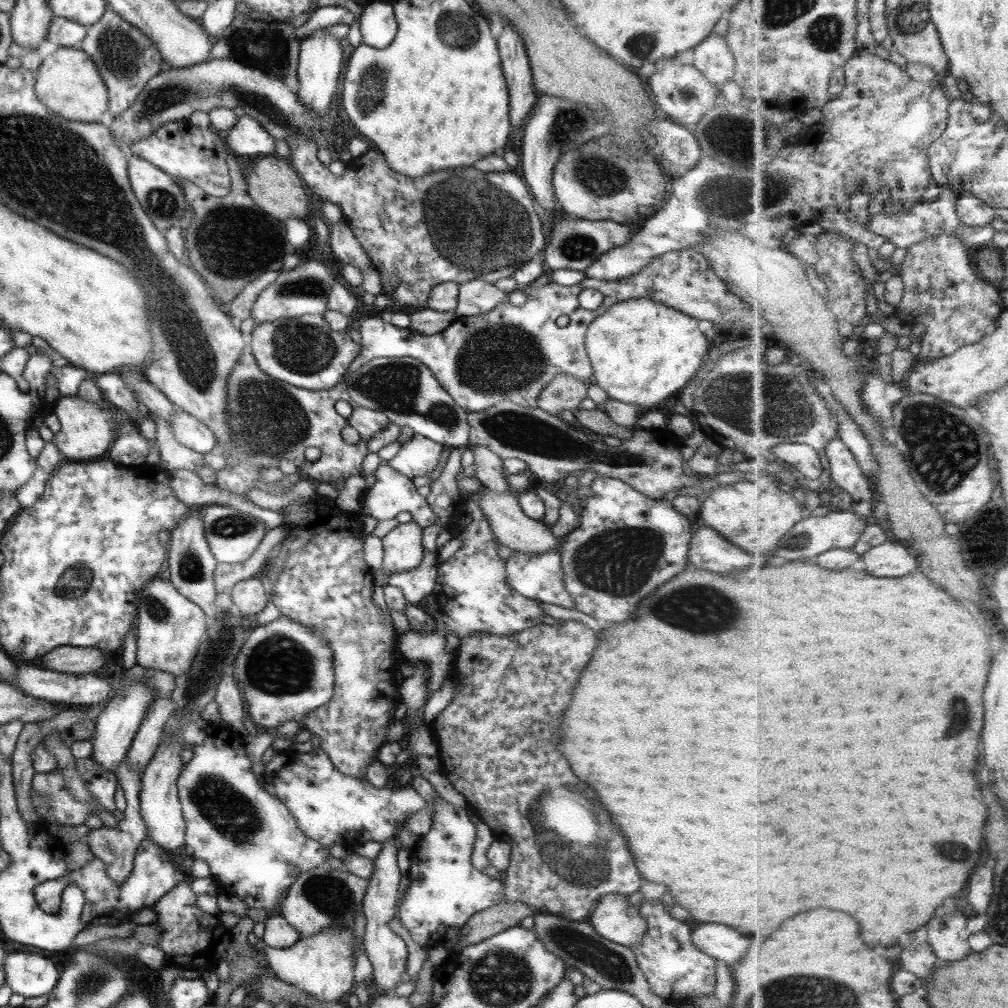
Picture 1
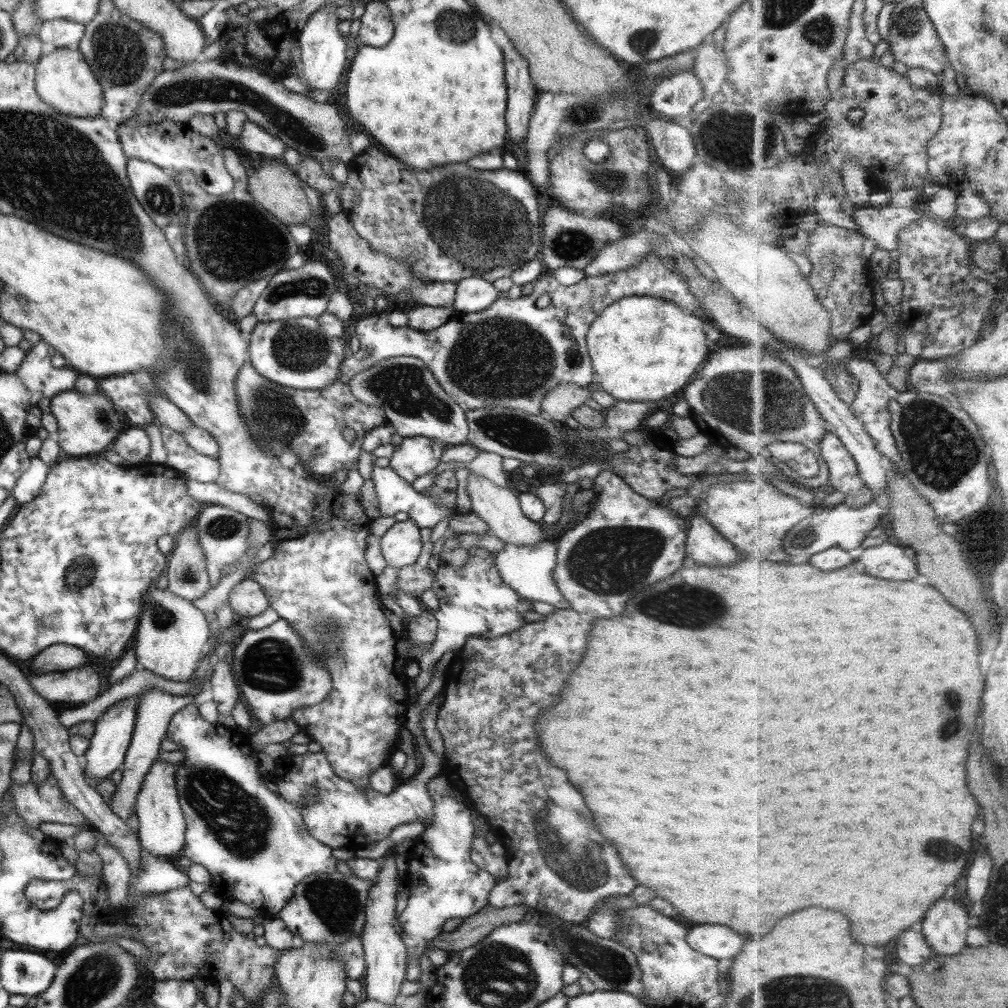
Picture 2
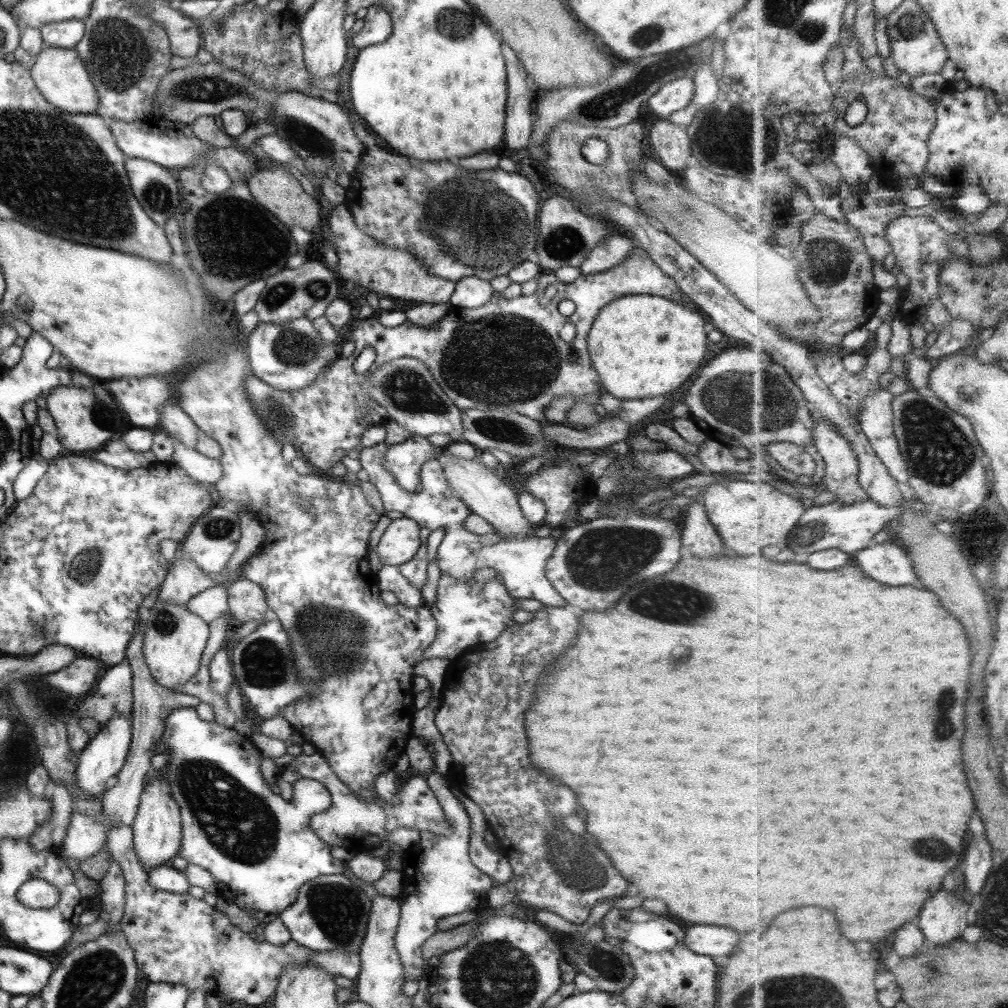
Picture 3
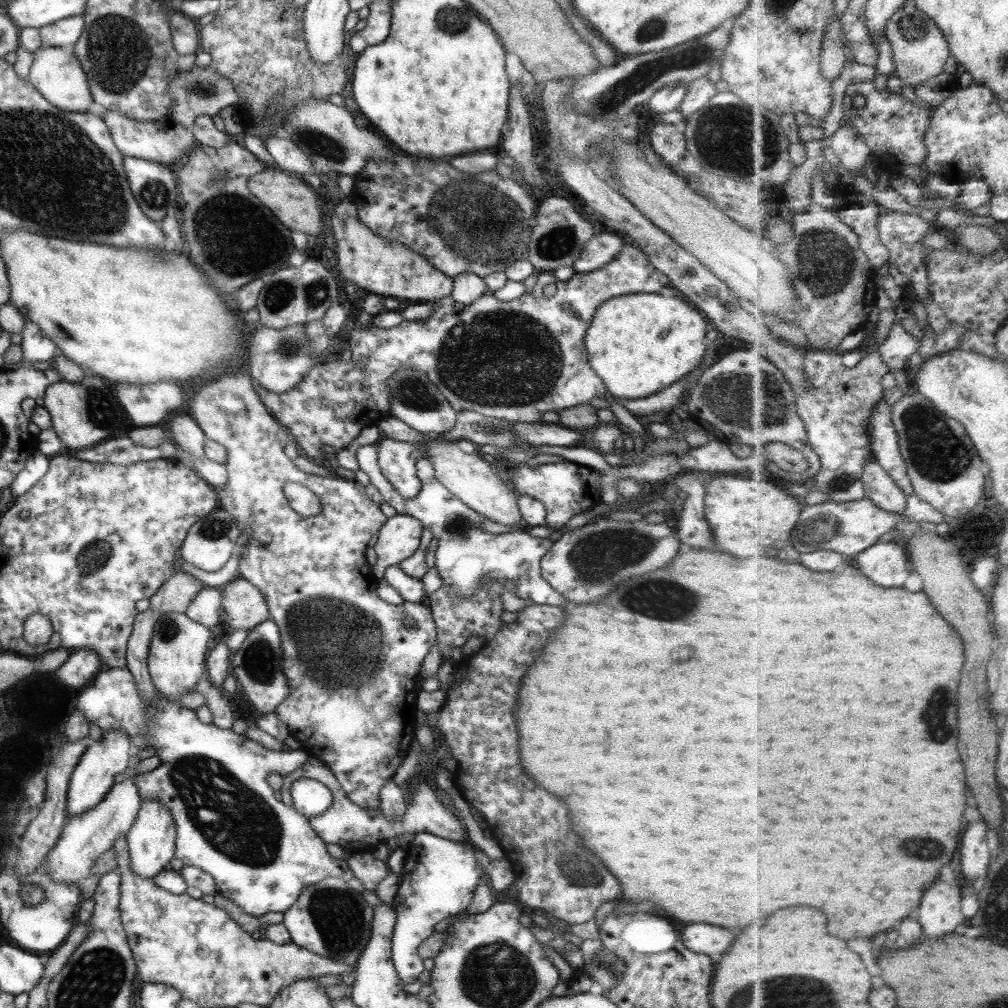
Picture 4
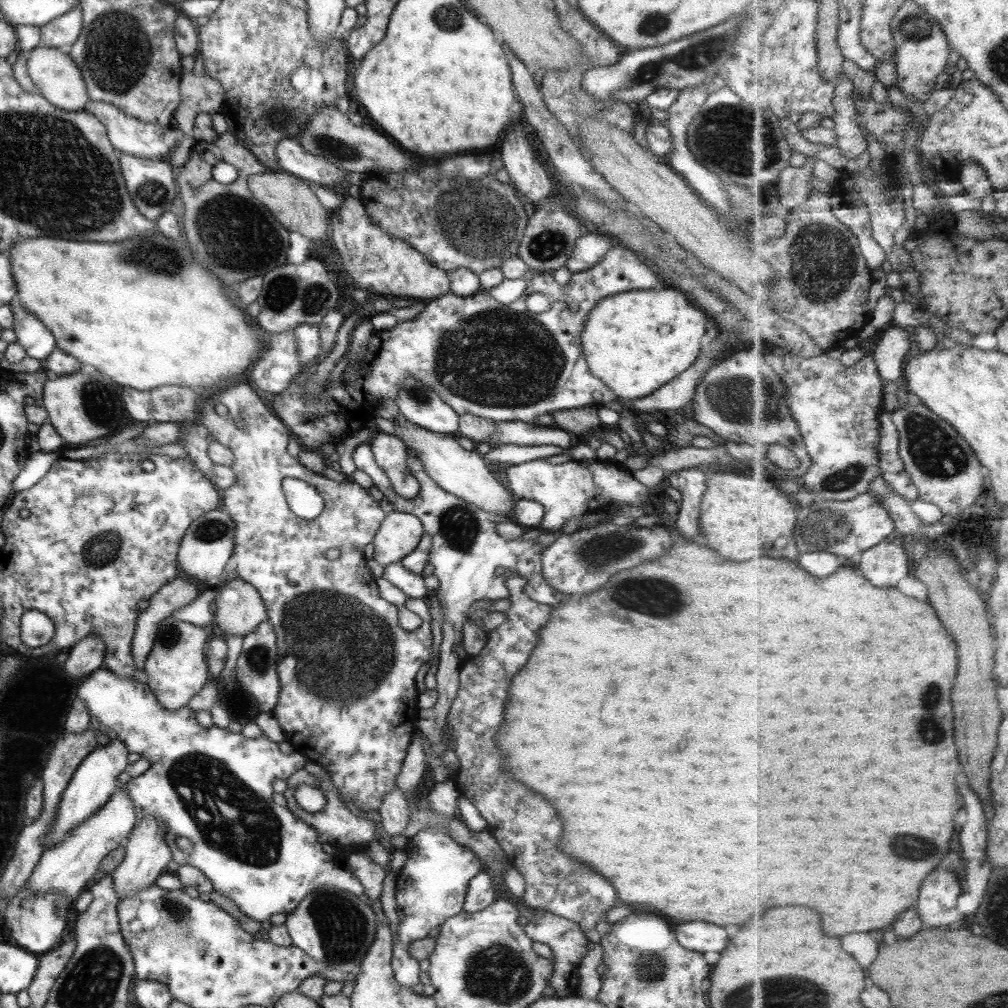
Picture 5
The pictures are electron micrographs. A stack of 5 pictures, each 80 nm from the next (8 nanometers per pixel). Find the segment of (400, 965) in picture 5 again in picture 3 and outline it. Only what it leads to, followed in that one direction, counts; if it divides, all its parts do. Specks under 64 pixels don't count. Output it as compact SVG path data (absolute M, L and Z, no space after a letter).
M433 771L427 775L425 782L448 820L448 831L439 836L427 831L417 833L418 840L403 855L401 873L404 886L398 897L400 915L394 934L394 947L404 978L417 978L423 974L420 946L426 938L437 932L437 920L459 912L477 911L487 890L495 885L489 876L469 861L469 819L463 805L444 782L445 777Z

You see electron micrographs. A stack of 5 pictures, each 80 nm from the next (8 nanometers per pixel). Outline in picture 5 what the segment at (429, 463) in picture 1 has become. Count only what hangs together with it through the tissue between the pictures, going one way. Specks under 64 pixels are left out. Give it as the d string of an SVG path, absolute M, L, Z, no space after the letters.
M375 432L368 444L374 461L387 475L395 494L403 498L415 496L419 485L406 469L406 456L410 452L403 441L395 435Z

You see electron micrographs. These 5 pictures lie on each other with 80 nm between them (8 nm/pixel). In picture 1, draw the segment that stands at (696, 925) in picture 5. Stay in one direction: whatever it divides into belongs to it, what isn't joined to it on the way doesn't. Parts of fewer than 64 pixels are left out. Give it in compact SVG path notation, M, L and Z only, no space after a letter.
M701 924L690 934L691 944L721 962L735 962L745 954L749 940L723 924Z

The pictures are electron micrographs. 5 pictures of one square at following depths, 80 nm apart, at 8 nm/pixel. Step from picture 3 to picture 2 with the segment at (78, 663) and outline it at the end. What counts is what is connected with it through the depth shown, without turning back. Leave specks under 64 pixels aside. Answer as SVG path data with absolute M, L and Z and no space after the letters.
M79 666L73 670L33 674L27 677L34 691L49 704L53 702L88 703L97 695L99 676L91 666Z

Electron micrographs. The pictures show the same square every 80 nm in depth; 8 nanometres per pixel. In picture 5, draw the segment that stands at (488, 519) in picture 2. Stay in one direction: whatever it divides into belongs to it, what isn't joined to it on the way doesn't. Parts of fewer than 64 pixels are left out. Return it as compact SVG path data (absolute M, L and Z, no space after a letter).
M398 415L392 420L395 434L408 448L410 454L416 456L422 464L426 475L445 492L457 496L465 502L474 504L484 511L495 513L504 520L511 520L512 506L515 498L489 473L486 461L476 450L465 450L453 435L432 433L416 424L410 423Z

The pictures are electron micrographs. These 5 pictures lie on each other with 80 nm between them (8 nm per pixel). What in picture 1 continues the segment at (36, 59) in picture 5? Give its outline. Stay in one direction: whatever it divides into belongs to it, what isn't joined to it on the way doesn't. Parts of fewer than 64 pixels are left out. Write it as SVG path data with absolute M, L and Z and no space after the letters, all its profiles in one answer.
M59 47L48 54L36 68L34 93L49 111L61 118L97 124L107 110L107 91L91 59L79 48Z

